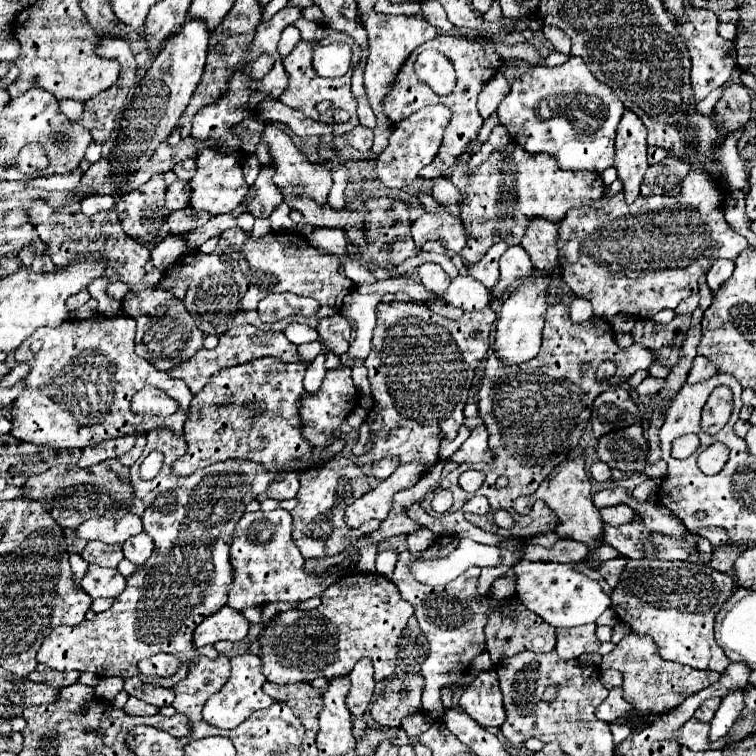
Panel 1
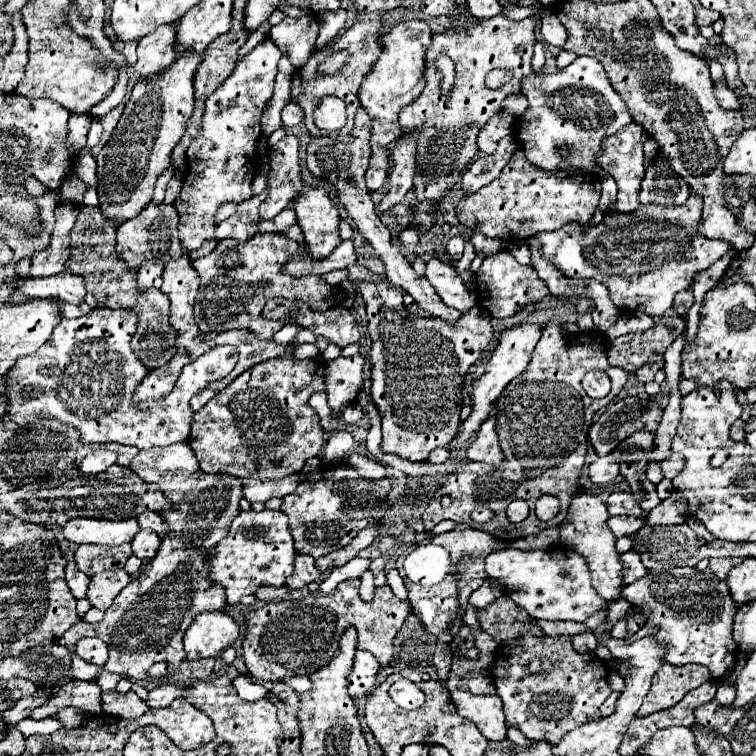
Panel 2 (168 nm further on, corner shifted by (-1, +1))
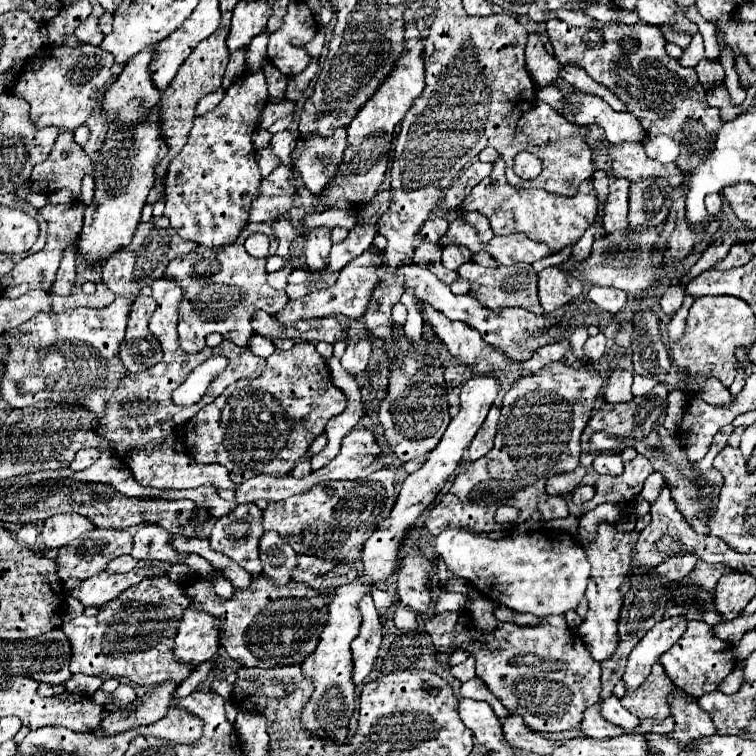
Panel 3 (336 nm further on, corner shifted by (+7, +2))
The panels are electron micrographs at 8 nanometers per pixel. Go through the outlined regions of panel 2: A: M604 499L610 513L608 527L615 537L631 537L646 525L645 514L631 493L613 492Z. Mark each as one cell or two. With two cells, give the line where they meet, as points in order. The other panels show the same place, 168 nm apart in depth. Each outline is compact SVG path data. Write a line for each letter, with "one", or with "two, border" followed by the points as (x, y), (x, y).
A: two, border (610, 516), (640, 515), (643, 518)

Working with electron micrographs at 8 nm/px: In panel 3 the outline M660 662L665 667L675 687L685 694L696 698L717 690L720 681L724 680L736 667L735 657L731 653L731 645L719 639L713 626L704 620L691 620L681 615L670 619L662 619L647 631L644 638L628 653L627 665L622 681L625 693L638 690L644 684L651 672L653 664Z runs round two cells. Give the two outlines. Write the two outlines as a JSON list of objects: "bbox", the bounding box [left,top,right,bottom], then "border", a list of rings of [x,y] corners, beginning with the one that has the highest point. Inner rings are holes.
[{"bbox":[622,615,686,695],"border":[[[681,615],[662,619],[637,642],[631,653],[628,653],[627,665],[622,676],[627,695],[638,690],[646,682],[653,664],[679,640],[684,629],[686,618]]]},{"bbox":[658,618,736,698],"border":[[[686,618],[686,629],[679,640],[664,652],[658,660],[665,667],[675,687],[685,694],[696,698],[717,690],[720,681],[724,680],[736,667],[735,657],[731,653],[731,645],[719,639],[713,626],[704,620]]]}]

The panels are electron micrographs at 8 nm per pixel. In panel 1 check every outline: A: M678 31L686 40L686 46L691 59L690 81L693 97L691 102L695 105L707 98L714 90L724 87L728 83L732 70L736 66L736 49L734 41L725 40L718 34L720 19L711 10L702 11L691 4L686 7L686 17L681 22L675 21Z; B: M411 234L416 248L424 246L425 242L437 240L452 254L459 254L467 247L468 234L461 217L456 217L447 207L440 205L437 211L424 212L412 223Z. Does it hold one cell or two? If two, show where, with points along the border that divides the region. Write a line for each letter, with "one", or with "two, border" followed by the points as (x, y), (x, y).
A: one
B: one

